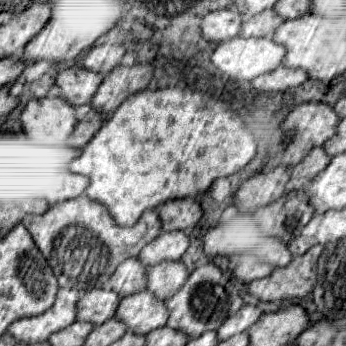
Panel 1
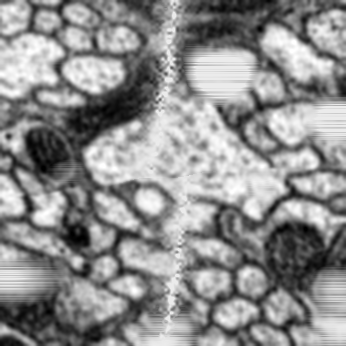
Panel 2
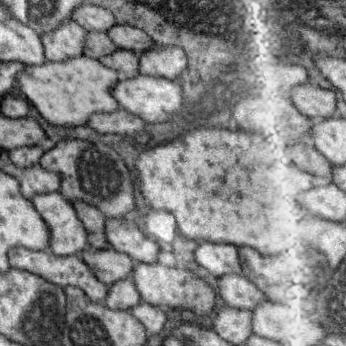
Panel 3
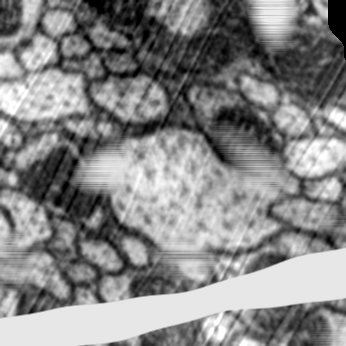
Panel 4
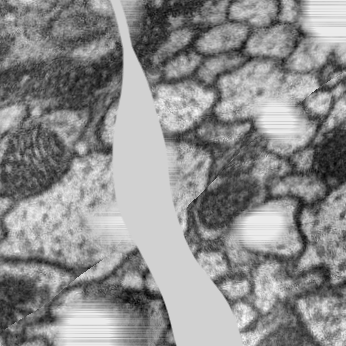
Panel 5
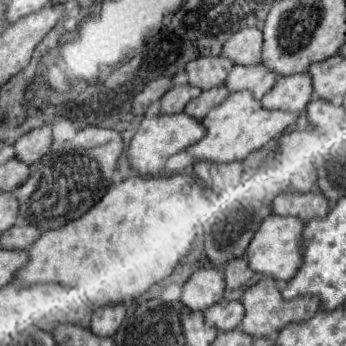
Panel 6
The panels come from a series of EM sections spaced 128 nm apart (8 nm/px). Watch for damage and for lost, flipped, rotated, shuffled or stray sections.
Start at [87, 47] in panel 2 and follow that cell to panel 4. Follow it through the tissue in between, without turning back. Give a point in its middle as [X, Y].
[91, 66]

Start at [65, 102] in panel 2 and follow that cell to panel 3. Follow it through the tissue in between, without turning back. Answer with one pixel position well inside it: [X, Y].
[123, 122]

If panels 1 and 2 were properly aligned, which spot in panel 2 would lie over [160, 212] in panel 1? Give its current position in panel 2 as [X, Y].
[202, 203]

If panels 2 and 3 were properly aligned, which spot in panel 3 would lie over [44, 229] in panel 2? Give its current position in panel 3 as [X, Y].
[48, 250]

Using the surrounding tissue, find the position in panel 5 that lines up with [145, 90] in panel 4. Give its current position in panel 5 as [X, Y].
[171, 94]

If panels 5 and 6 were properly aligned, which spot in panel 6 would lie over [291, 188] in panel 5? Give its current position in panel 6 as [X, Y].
[304, 197]

